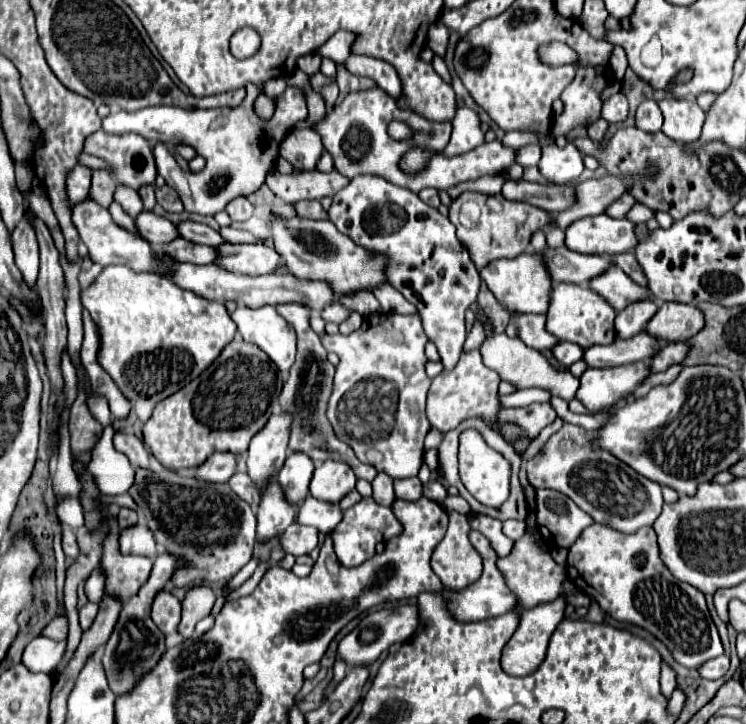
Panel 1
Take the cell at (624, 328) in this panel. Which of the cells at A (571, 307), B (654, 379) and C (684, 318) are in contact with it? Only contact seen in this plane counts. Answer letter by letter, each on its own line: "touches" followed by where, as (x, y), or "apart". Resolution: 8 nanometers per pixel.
A: touches (614, 325)
B: apart
C: touches (652, 317)

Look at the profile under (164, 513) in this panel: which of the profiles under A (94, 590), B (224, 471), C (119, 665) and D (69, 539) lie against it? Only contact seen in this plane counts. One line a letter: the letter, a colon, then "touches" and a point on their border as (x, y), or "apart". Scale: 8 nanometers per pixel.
A: apart
B: touches (208, 481)
C: touches (176, 567)
D: apart

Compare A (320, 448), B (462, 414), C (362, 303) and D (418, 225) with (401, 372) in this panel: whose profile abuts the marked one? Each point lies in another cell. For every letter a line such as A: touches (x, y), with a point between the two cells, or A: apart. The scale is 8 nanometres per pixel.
A: touches (335, 432)
B: touches (426, 405)
C: touches (372, 314)
D: touches (423, 325)

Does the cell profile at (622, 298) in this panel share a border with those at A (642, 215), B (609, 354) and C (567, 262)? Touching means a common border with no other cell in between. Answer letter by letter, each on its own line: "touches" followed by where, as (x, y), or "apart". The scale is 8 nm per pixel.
A: apart
B: apart
C: touches (599, 275)

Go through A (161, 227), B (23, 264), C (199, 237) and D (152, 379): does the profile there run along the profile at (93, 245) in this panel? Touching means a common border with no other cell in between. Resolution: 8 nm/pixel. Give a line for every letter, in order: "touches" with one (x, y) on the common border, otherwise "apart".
A: touches (147, 241)
B: apart
C: apart
D: touches (133, 269)

